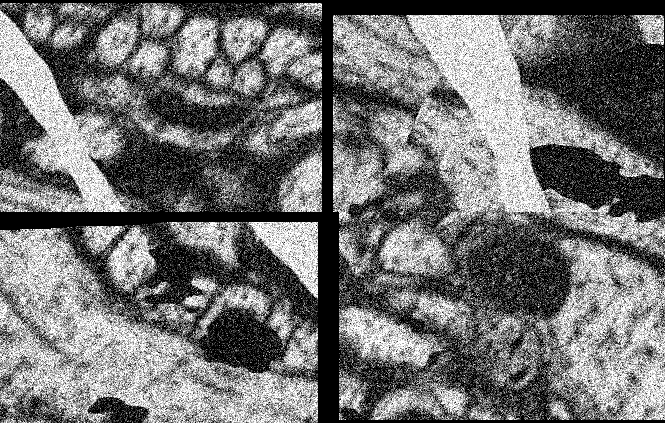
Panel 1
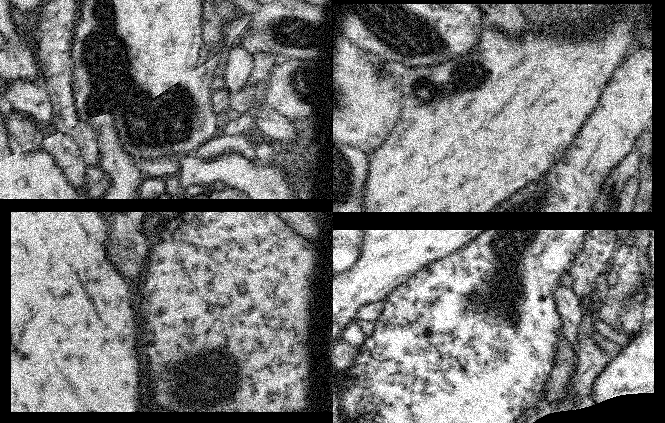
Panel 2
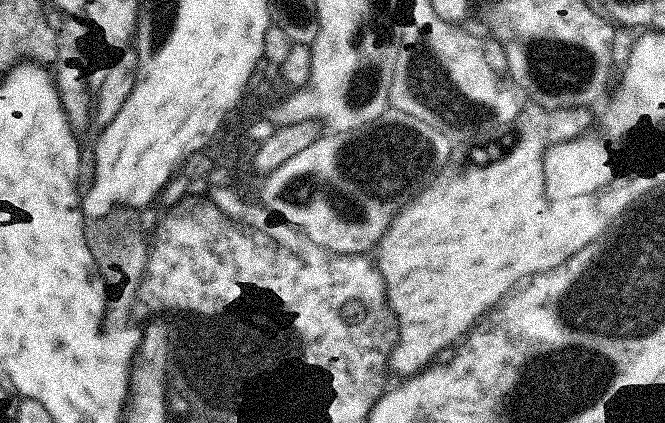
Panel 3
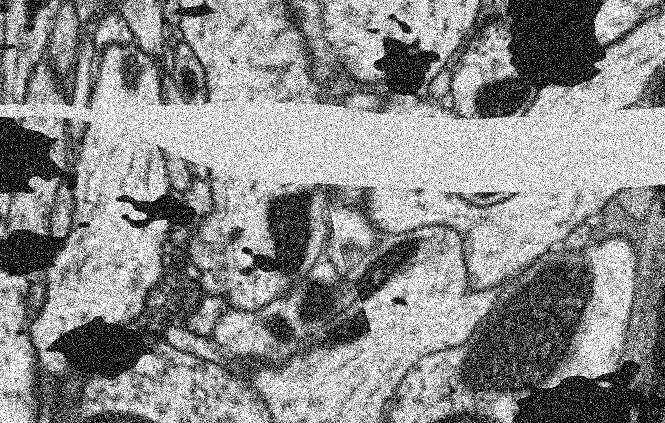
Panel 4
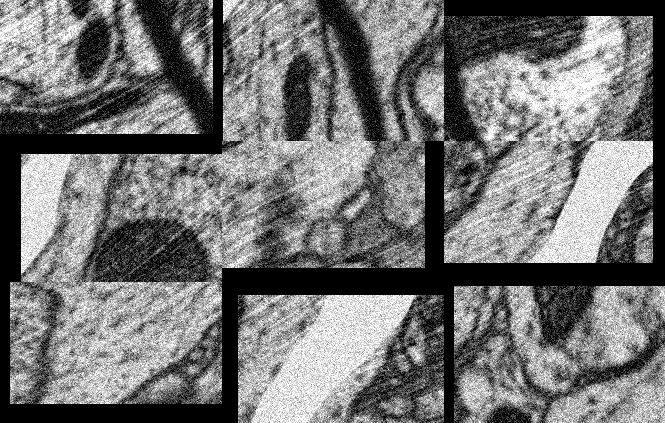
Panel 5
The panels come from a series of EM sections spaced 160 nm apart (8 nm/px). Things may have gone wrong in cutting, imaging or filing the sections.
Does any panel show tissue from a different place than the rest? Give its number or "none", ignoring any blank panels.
1

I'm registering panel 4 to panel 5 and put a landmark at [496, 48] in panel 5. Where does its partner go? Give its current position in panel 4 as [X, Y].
[532, 349]

